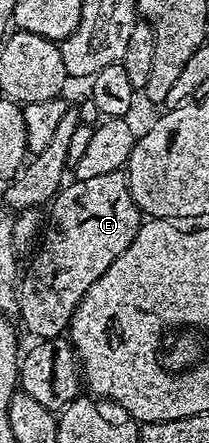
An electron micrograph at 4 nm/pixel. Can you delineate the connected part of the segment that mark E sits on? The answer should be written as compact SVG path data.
M108 172L108 176L63 185L49 210L50 223L45 223L44 237L40 242L42 251L35 256L30 271L27 274L25 271L18 295L20 319L26 325L27 332L35 334L33 337L38 340L58 340L67 333L72 316L88 288L92 288L92 284L96 284L96 280L100 280L100 276L104 276L110 265L126 251L128 244L132 244L144 221L144 215L132 200L130 185L122 172Z

